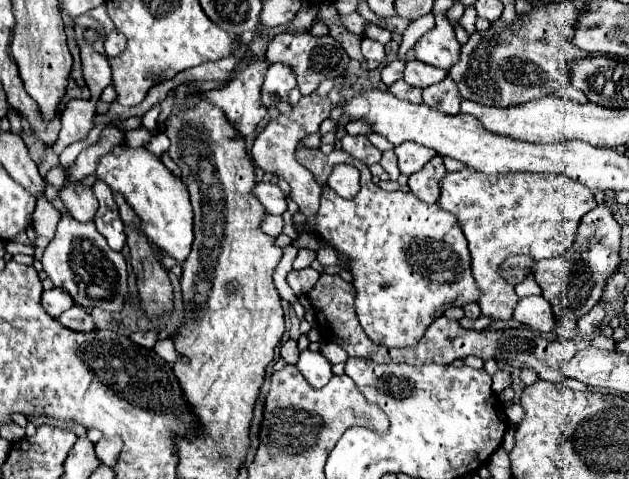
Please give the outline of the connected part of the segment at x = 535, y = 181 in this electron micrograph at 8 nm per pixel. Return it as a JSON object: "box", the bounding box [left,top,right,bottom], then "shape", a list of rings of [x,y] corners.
{"box":[439,167,597,319],"shape":[[[469,167],[457,173],[445,173],[445,177],[441,179],[439,207],[451,211],[457,217],[457,223],[469,241],[471,269],[473,277],[481,287],[479,307],[483,315],[493,319],[511,319],[513,307],[519,303],[515,289],[497,275],[497,267],[503,263],[503,259],[507,259],[509,255],[529,255],[533,261],[539,261],[563,255],[573,245],[581,217],[595,205],[597,201],[593,199],[593,193],[587,187],[561,175],[541,175],[541,173],[485,175],[479,171],[469,171]]]}

